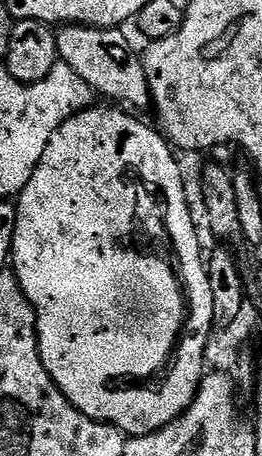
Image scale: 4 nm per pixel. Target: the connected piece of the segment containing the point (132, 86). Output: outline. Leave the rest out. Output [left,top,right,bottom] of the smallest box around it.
[55,25,152,110]

